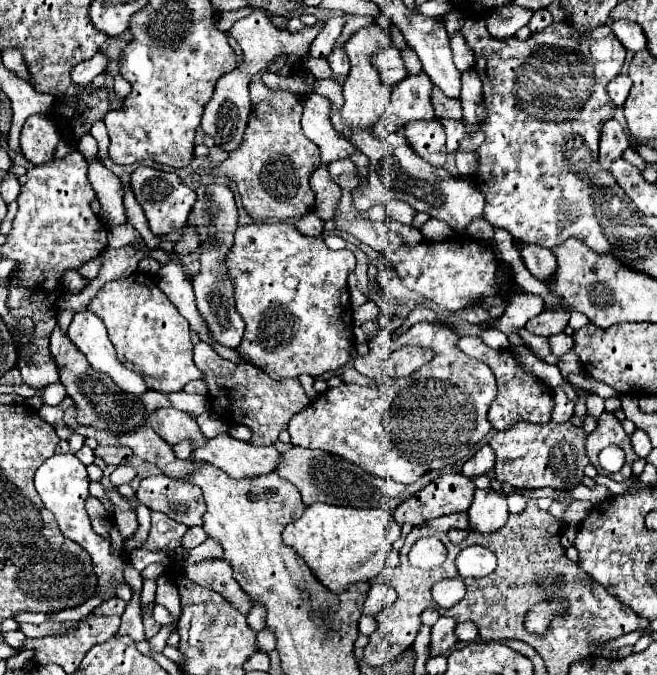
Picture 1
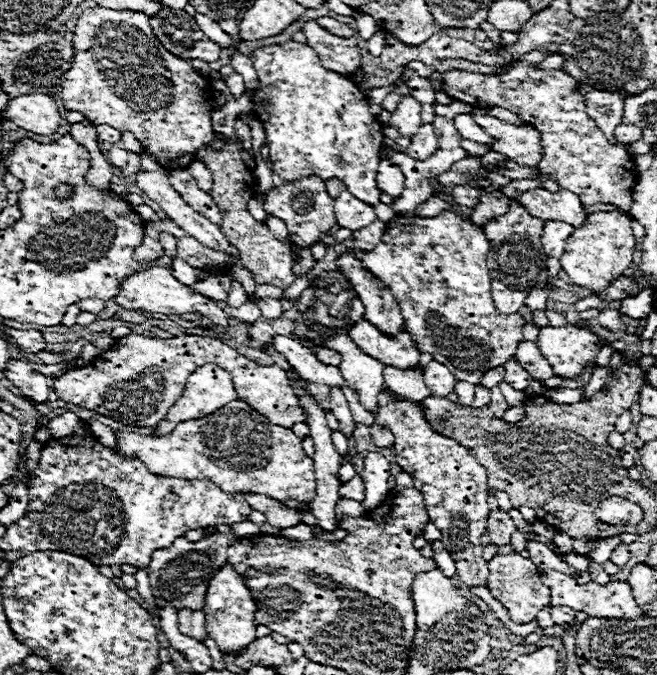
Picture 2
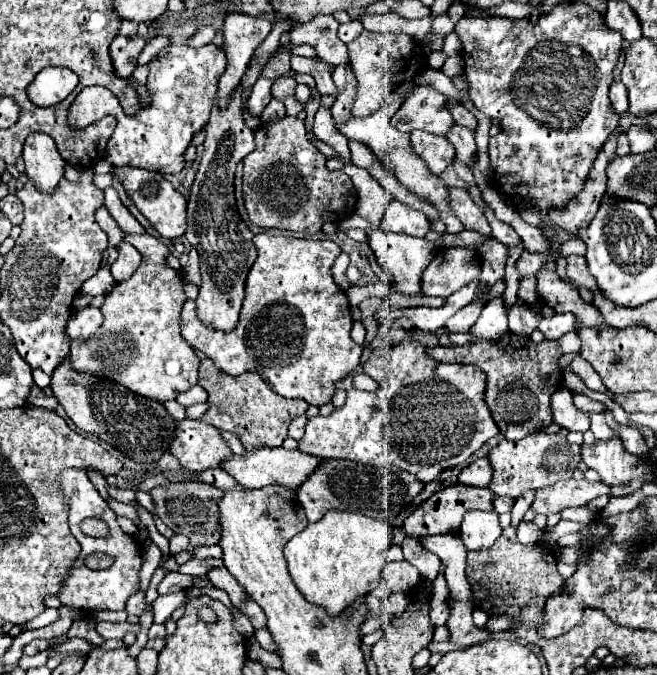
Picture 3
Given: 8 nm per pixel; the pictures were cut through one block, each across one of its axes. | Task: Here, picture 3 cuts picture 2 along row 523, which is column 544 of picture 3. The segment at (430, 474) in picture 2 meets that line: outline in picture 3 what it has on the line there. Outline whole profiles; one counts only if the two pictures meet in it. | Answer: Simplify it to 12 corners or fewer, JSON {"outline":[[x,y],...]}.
{"outline":[[536,432],[490,450],[490,490],[518,498],[572,478],[582,456]]}

